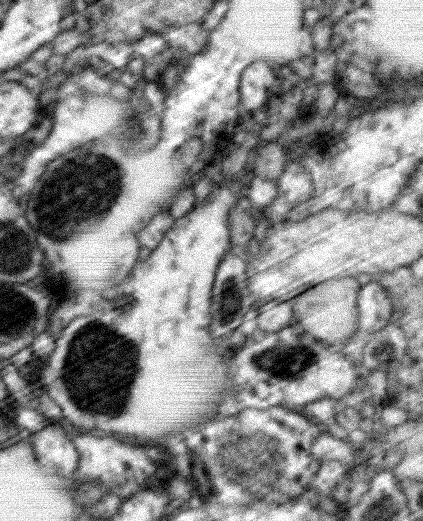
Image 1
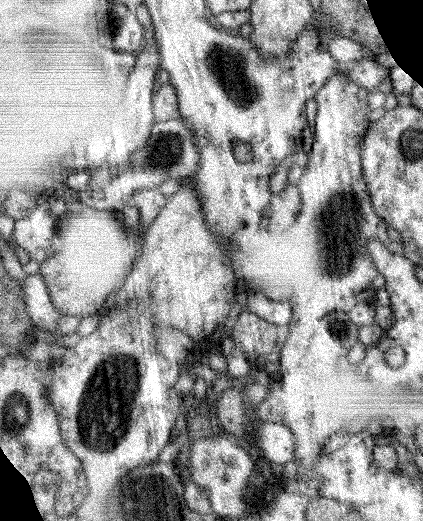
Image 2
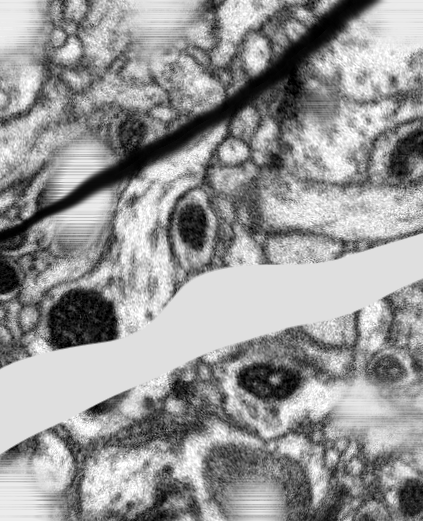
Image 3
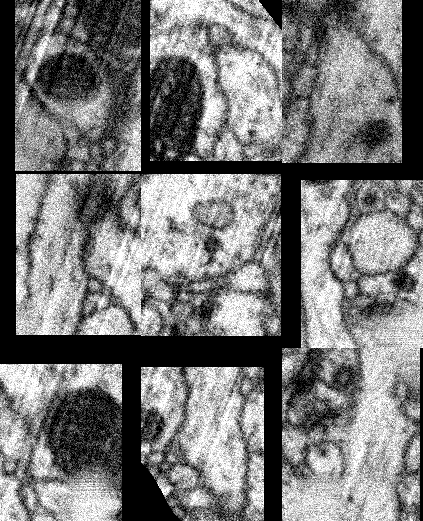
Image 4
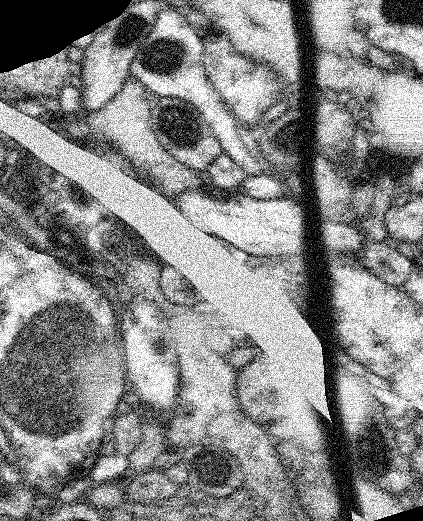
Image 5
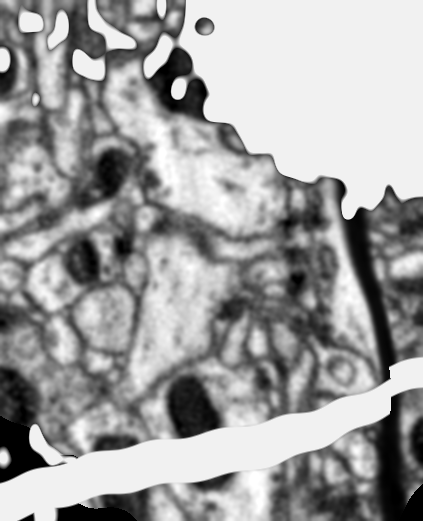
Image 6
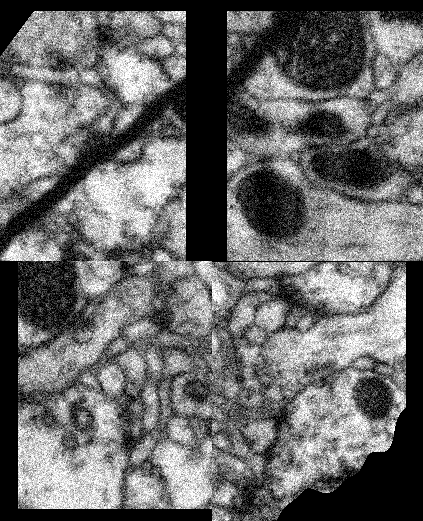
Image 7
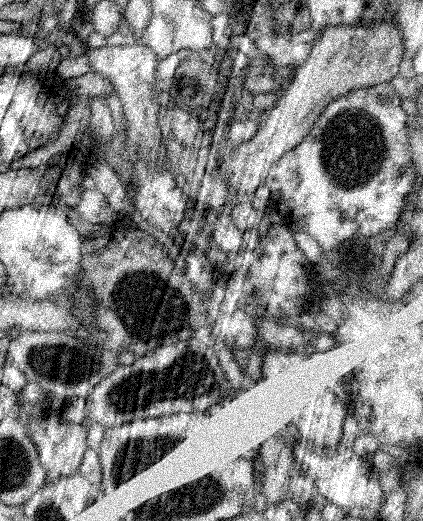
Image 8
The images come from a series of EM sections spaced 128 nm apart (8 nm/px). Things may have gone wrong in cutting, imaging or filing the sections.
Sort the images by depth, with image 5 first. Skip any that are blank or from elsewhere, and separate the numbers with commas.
5, 3, 1, 6, 2, 4, 7, 8

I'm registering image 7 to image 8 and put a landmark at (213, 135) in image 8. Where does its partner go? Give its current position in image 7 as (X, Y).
(180, 337)

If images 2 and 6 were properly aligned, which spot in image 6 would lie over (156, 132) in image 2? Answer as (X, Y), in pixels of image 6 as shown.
(94, 147)

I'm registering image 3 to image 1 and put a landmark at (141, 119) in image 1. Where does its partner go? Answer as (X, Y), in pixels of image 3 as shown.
(139, 109)

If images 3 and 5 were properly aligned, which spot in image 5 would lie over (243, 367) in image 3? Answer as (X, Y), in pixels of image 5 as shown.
(162, 335)

